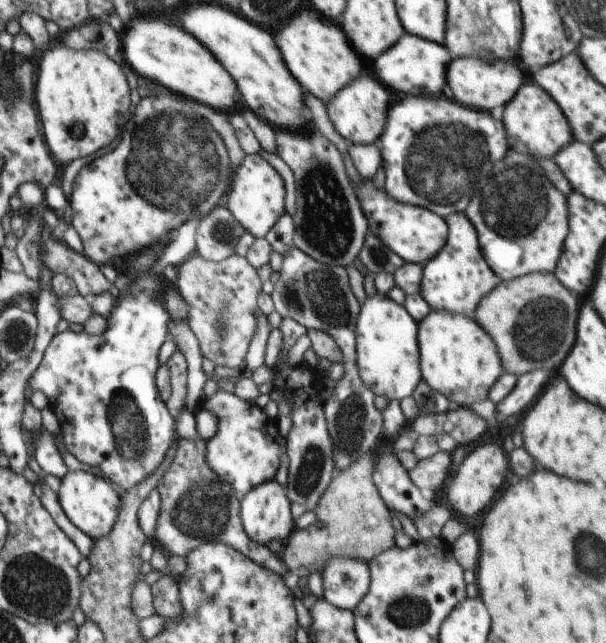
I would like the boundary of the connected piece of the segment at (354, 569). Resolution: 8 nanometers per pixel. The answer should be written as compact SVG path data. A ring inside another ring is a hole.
M330 558L322 572L324 596L332 606L353 611L370 586L370 567L364 560Z

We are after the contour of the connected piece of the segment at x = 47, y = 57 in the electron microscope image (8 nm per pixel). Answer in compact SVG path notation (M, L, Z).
M53 46L49 50L43 51L42 56L38 59L40 64L38 64L38 74L36 74L36 106L40 108L40 120L42 120L44 126L43 138L51 156L60 162L64 162L64 164L68 164L78 158L86 158L86 156L98 152L100 148L104 148L106 144L110 144L116 138L116 134L122 132L120 126L126 124L126 116L130 116L128 114L128 110L130 110L130 88L128 88L128 82L126 82L126 76L122 72L122 68L116 64L114 59L104 54L104 51L96 49L74 50L68 46Z

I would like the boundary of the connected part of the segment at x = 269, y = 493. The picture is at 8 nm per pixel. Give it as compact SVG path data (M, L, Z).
M276 479L268 480L266 484L256 486L242 498L240 507L240 520L248 538L256 544L268 546L273 540L286 540L295 529L292 518L290 500L286 488L282 487Z

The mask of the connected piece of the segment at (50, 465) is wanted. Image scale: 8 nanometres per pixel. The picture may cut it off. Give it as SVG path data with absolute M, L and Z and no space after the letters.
M45 429L38 434L28 434L25 432L26 436L30 437L30 442L34 446L34 458L38 461L42 470L46 473L58 474L60 480L62 480L63 473L66 471L64 460L54 443L54 436L50 434Z

